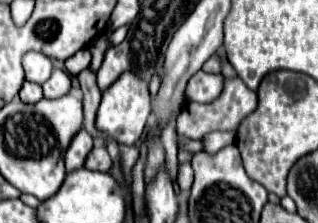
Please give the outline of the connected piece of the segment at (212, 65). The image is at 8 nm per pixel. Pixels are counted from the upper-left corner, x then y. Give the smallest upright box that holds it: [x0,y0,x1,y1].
[202,50,226,74]

